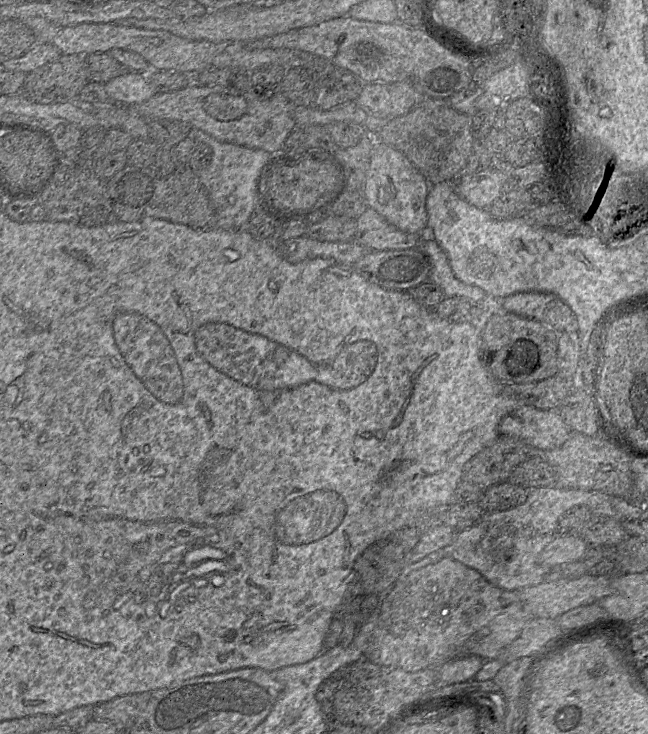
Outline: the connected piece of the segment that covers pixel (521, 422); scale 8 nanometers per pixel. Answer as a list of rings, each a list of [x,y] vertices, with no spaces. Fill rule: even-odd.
[[[521,406],[508,413],[498,431],[500,436],[517,438],[544,451],[560,447],[572,433],[558,409],[541,410],[533,406]]]

